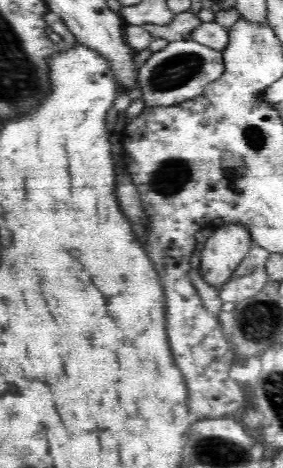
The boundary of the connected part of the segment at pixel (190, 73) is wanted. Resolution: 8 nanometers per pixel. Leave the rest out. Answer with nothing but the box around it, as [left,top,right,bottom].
[138,39,223,107]

